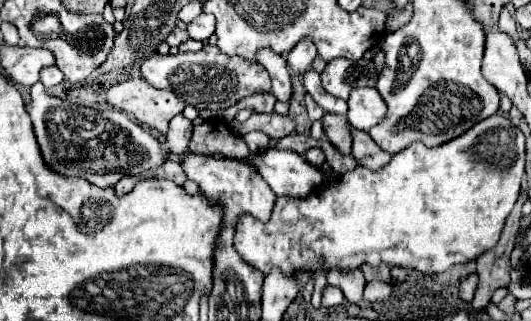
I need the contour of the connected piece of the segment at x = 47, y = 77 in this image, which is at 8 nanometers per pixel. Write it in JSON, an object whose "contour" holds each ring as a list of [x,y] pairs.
{"contour":[[[51,65],[51,67],[45,67],[45,69],[41,71],[41,83],[43,83],[45,87],[59,85],[61,81],[63,81],[63,73],[59,71],[59,67]]]}

